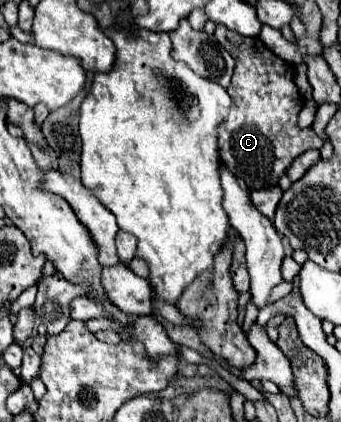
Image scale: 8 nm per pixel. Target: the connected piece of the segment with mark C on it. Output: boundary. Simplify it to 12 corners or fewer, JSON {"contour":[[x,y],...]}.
{"contour":[[223,25],[235,59],[219,155],[249,189],[321,149],[293,65]]}

